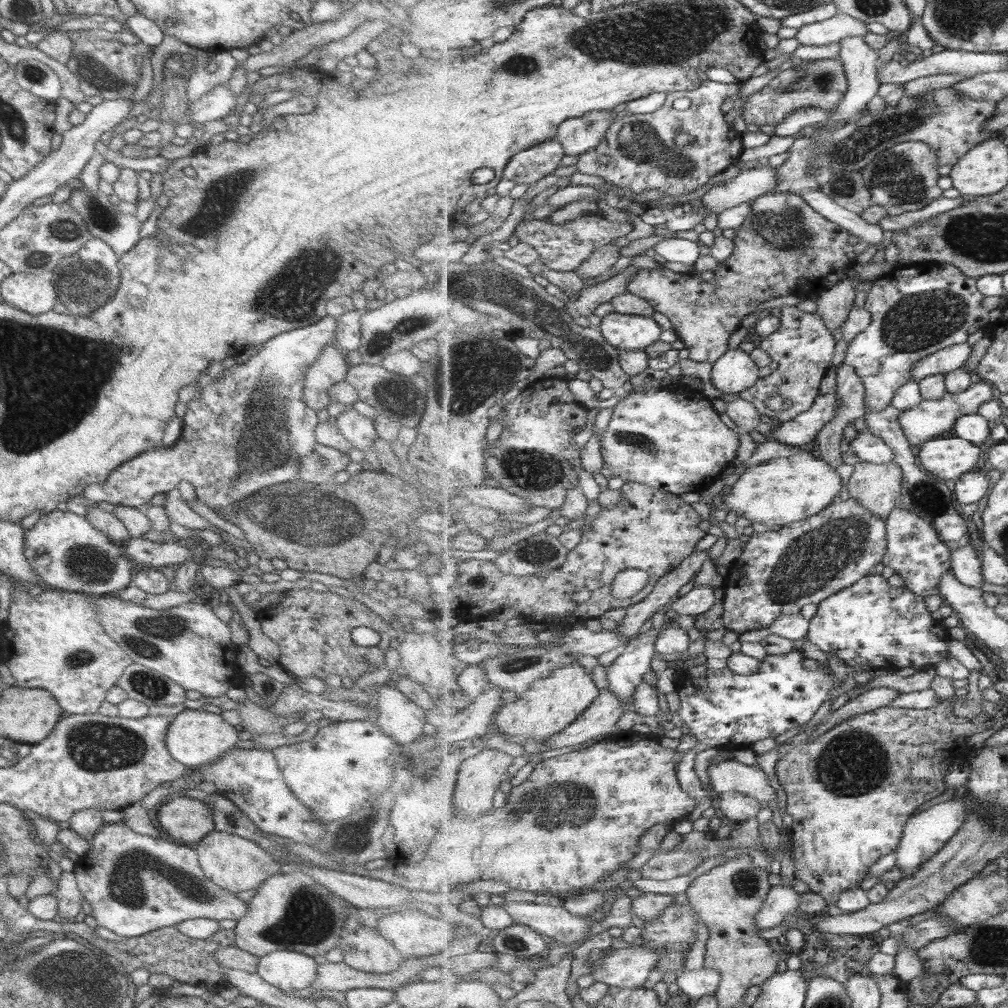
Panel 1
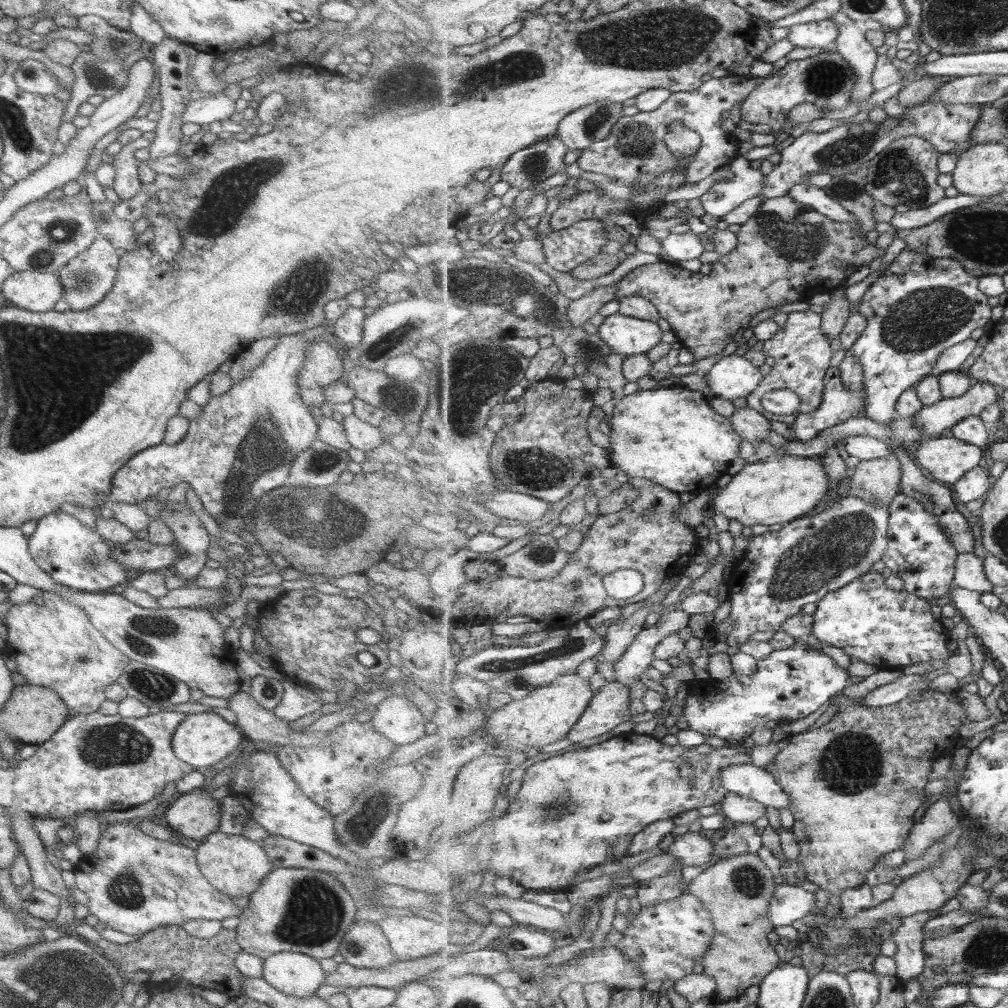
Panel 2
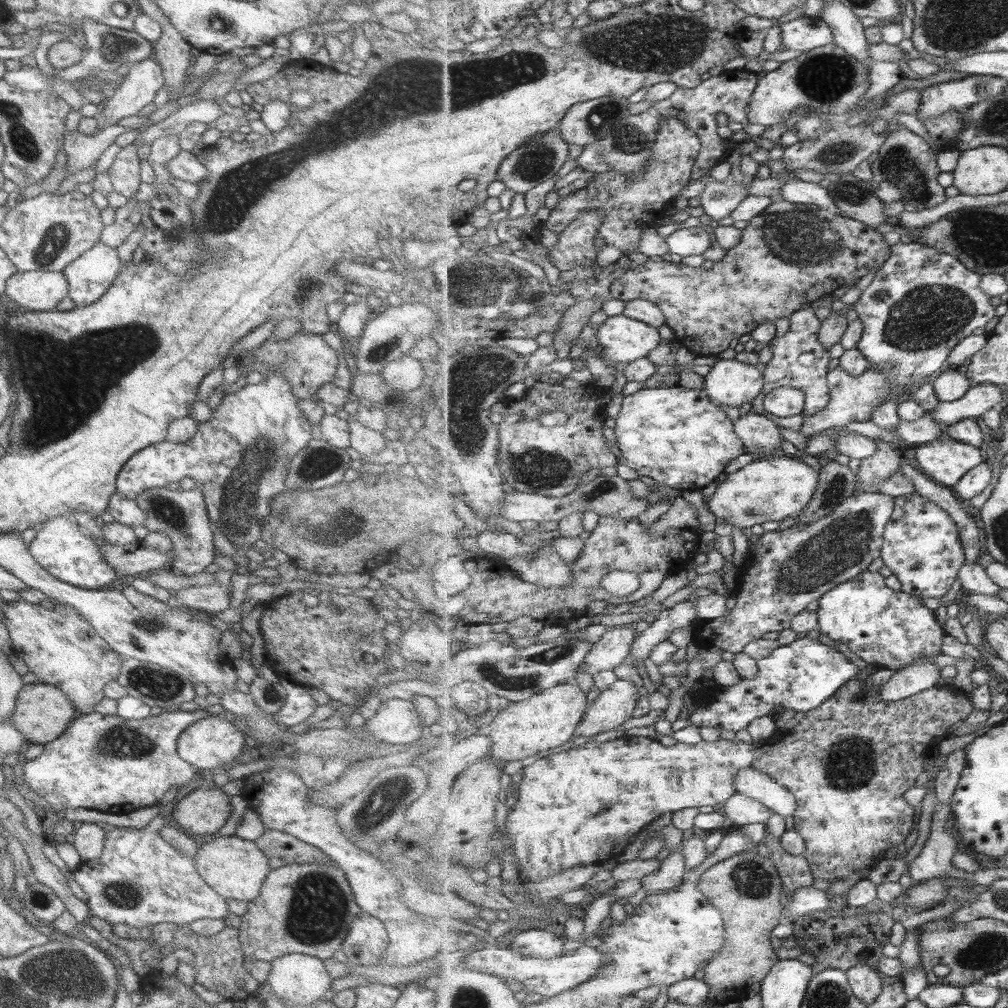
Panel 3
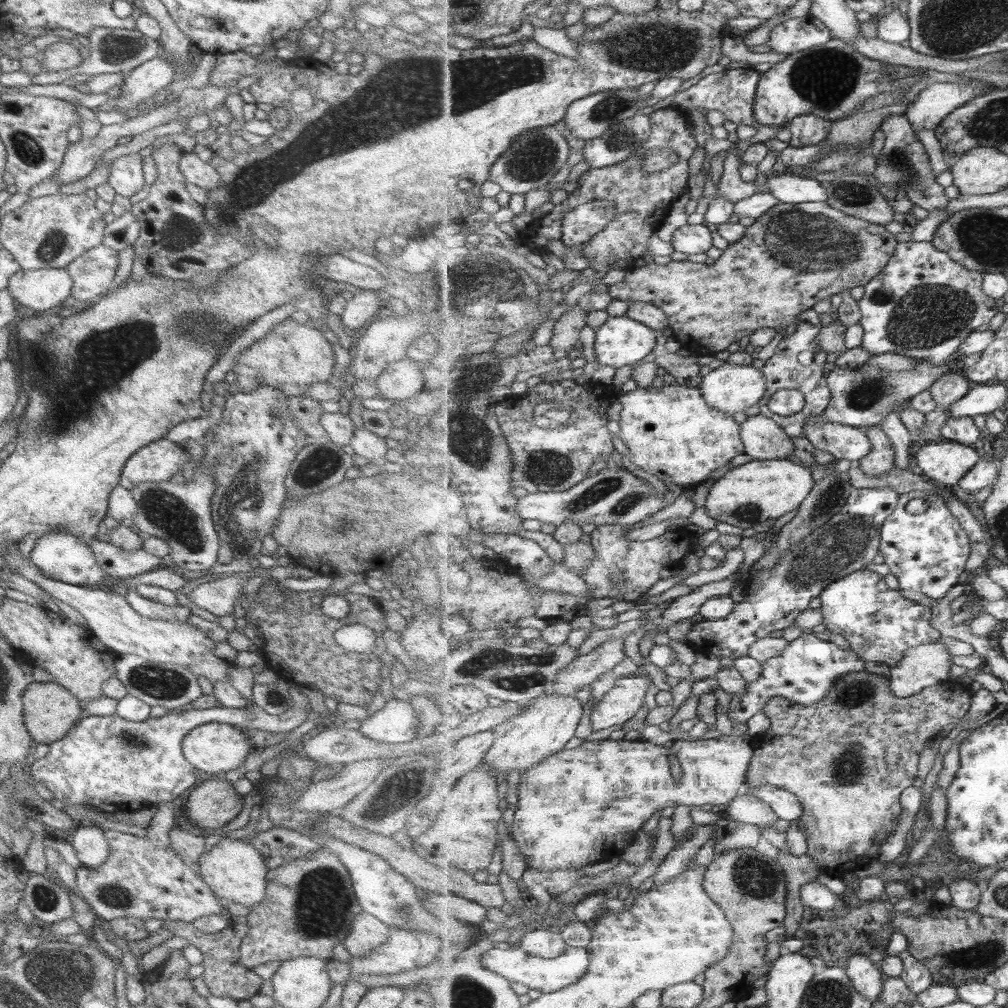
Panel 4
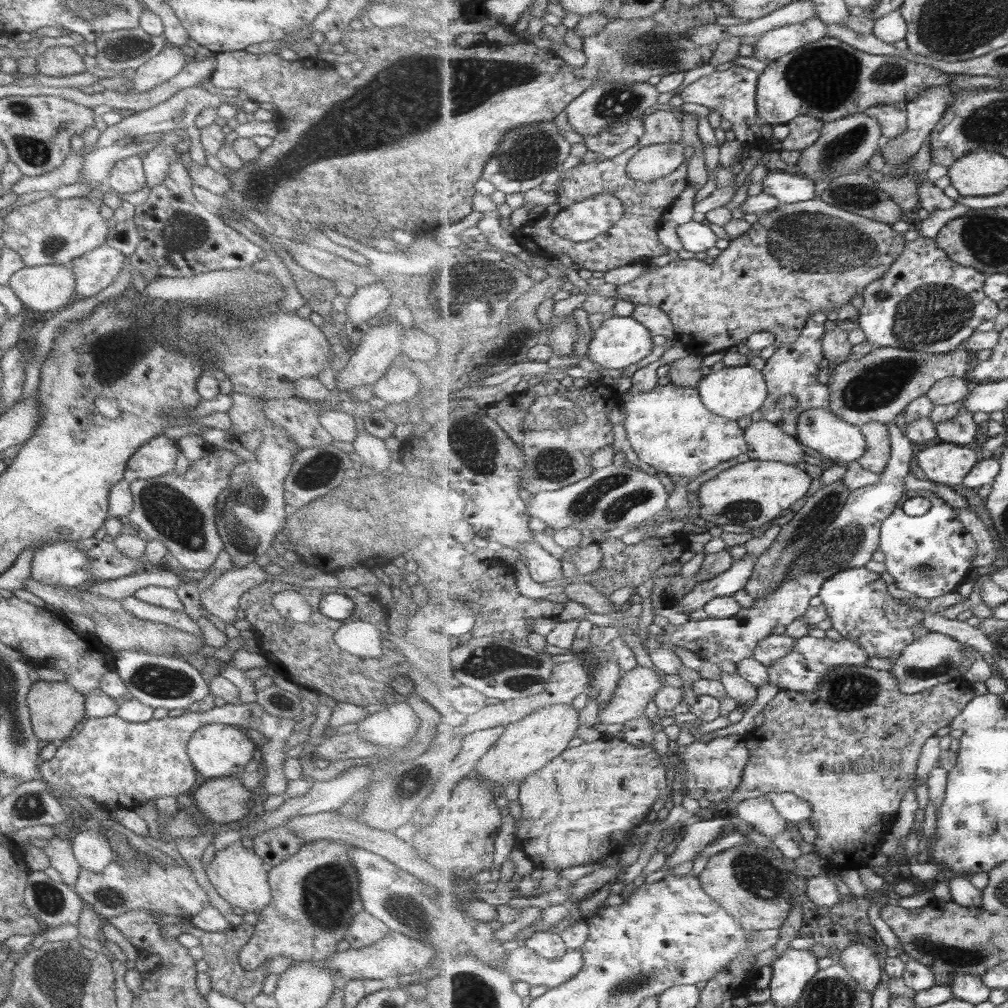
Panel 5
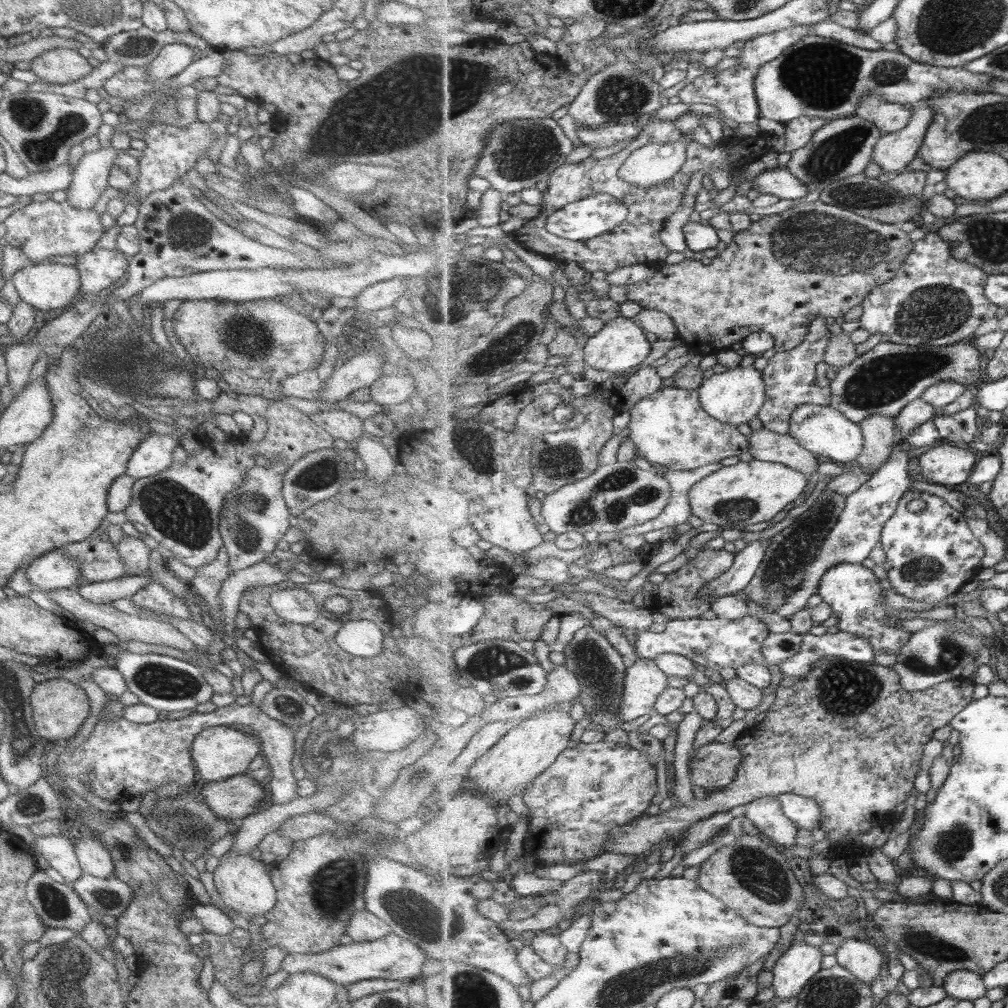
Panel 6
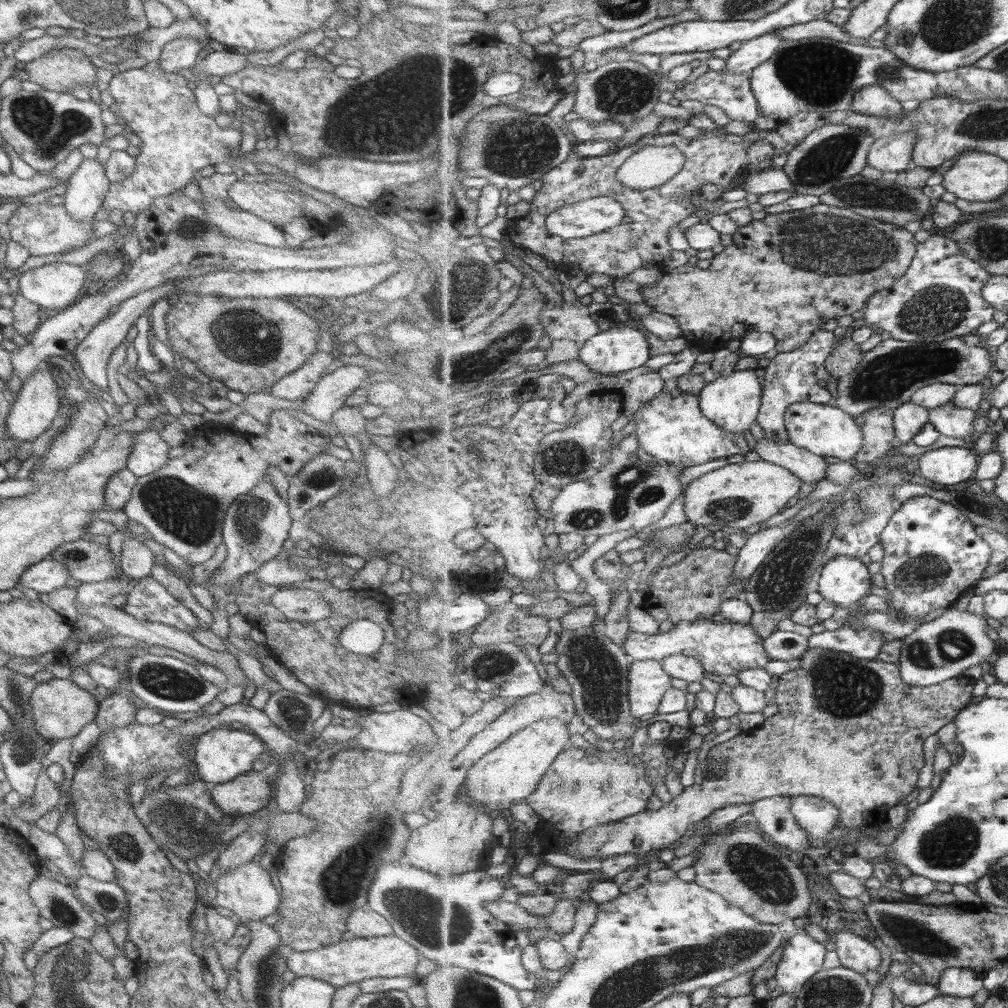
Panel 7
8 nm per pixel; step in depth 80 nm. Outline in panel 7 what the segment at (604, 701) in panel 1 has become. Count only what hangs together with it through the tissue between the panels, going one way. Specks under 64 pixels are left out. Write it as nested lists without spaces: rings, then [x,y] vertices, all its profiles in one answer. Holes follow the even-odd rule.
[[[632,661],[628,677],[630,682],[629,698],[632,702],[634,717],[658,712],[666,693],[673,688],[673,677],[669,676],[669,673],[664,669],[662,661]]]

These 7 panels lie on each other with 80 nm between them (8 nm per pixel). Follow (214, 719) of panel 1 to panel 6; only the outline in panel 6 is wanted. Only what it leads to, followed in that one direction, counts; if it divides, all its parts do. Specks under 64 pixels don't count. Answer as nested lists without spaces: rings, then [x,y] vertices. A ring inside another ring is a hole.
[[[211,726],[199,731],[190,746],[194,769],[203,782],[219,782],[246,772],[248,764],[260,752],[260,741],[249,732],[233,727]]]

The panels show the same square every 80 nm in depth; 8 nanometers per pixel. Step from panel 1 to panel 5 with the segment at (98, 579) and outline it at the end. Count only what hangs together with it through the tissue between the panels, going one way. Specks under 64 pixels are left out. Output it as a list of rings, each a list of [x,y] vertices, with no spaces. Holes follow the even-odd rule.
[[[48,542],[32,551],[30,578],[47,586],[80,588],[91,583],[86,555],[73,542]]]

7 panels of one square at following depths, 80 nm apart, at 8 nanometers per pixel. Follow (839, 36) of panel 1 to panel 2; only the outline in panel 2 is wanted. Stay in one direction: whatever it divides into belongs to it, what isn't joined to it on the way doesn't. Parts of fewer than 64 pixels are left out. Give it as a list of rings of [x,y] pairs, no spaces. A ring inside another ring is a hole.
[[[831,18],[792,25],[788,39],[797,48],[831,48],[839,36],[839,25]]]

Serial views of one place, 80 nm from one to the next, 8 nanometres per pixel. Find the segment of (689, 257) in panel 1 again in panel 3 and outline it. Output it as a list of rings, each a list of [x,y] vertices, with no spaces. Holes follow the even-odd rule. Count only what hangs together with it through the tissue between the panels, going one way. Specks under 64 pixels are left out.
[[[697,227],[678,228],[666,238],[671,252],[680,256],[699,256],[705,254],[711,245],[707,230]]]

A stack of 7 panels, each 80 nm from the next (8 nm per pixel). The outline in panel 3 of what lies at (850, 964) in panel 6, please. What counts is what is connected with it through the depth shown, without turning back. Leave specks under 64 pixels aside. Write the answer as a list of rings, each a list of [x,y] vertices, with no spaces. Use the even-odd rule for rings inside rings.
[[[858,962],[846,972],[854,993],[868,1004],[873,1004],[883,992],[884,976],[866,962]]]

